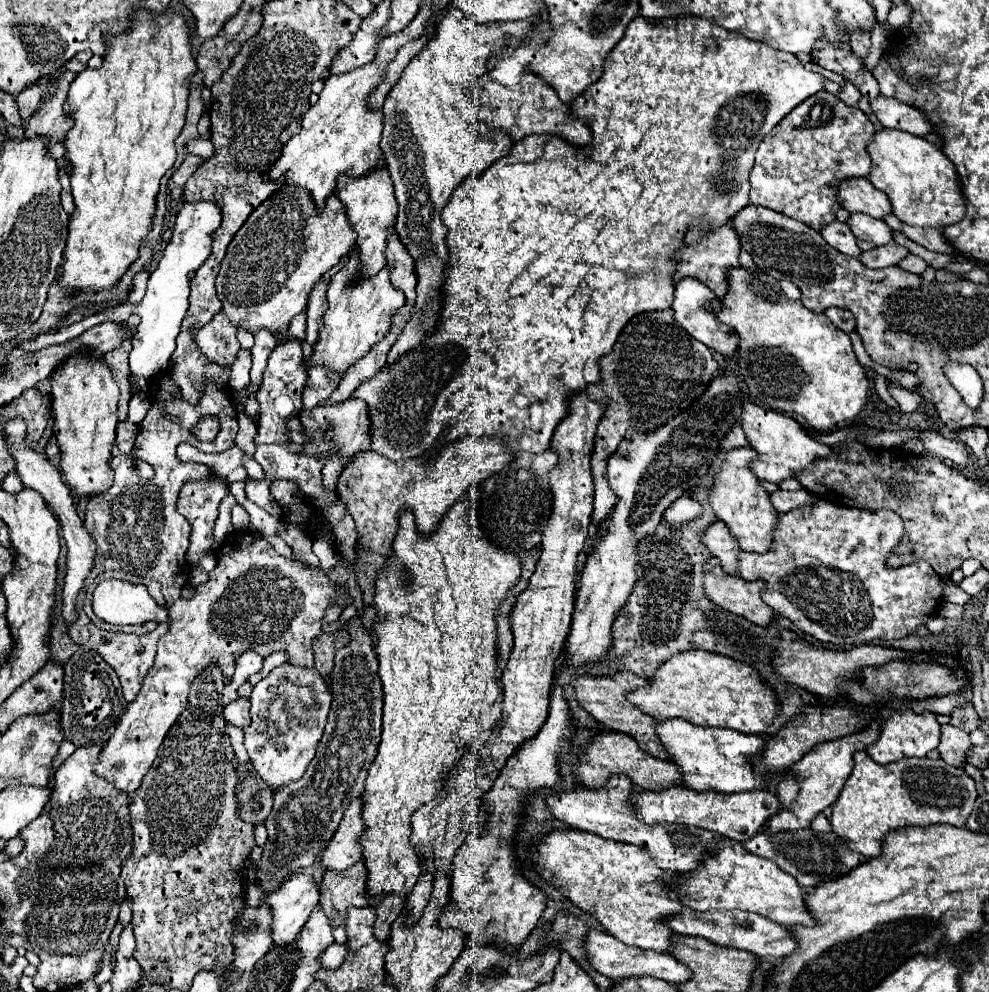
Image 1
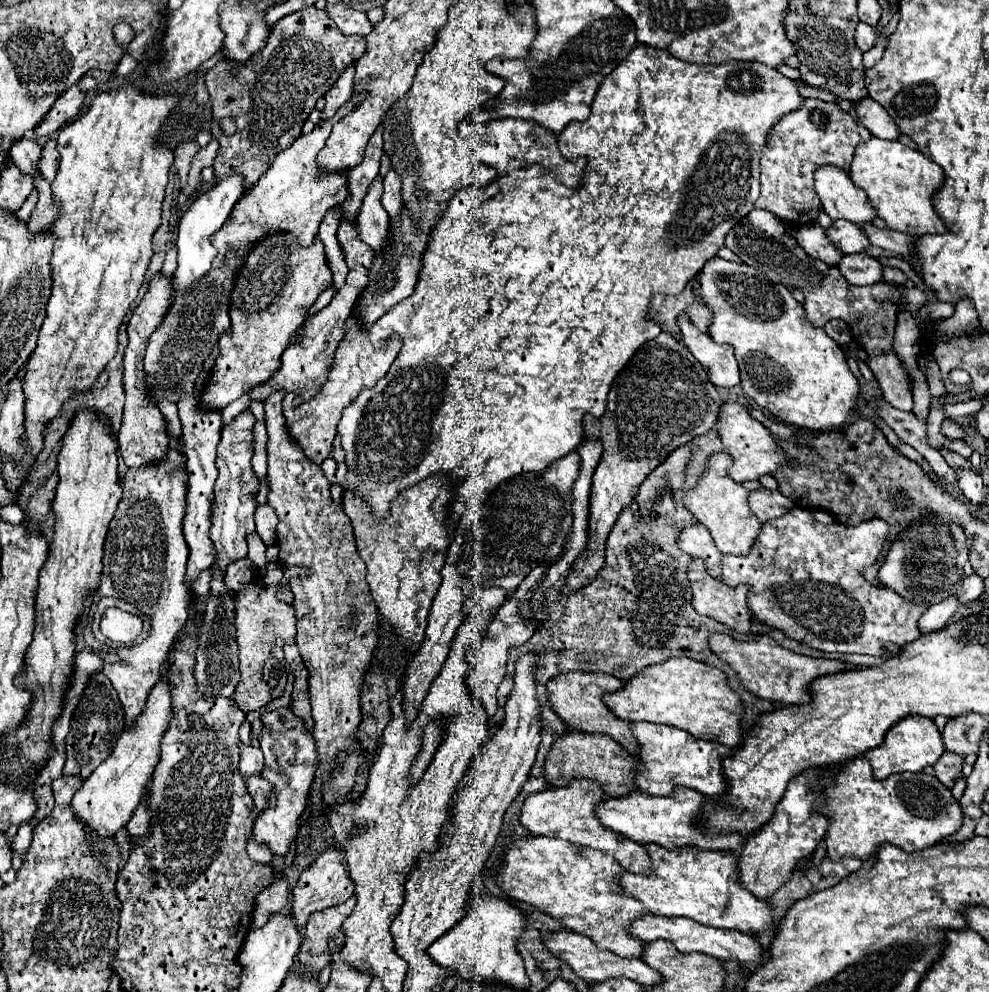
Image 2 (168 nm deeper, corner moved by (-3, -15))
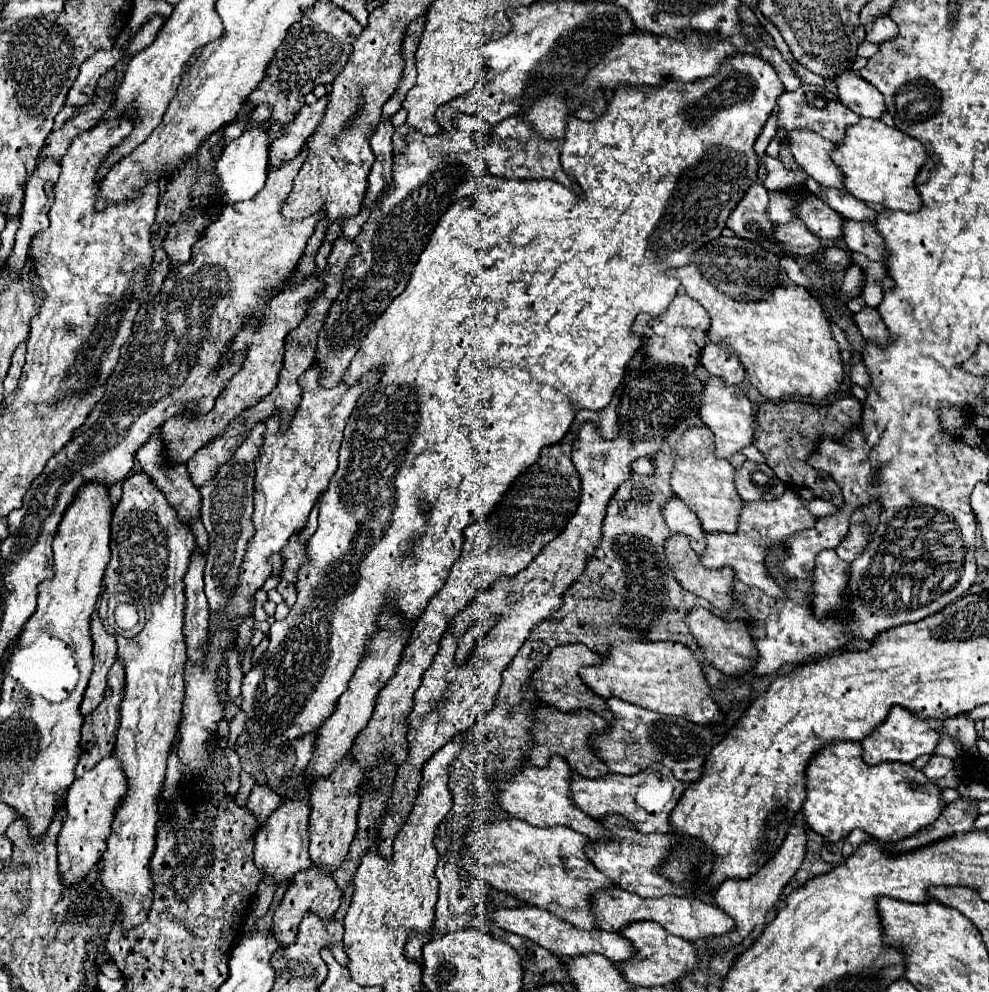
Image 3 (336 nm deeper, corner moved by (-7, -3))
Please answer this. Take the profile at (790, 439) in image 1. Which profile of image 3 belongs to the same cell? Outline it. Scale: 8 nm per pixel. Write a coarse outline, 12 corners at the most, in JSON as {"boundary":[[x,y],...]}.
{"boundary":[[704,381],[698,415],[714,455],[752,443],[754,413],[740,387]]}

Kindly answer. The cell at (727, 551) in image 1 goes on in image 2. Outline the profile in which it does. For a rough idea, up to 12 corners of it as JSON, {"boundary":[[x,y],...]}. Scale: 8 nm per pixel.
{"boundary":[[700,523],[684,529],[678,547],[706,561],[720,579],[722,553]]}

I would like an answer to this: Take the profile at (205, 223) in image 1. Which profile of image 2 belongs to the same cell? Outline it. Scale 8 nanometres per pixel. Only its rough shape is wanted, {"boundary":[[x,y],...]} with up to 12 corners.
{"boundary":[[240,175],[204,191],[178,225],[176,295],[212,269],[220,231],[244,195]]}

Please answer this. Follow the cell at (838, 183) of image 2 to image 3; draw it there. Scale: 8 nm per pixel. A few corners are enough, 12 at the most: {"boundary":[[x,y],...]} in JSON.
{"boundary":[[808,129],[792,131],[798,165],[820,185],[844,189],[830,159],[832,141]]}

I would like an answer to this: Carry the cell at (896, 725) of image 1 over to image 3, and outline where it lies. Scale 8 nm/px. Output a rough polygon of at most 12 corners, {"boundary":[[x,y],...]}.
{"boundary":[[896,705],[864,741],[868,765],[932,755],[940,735]]}

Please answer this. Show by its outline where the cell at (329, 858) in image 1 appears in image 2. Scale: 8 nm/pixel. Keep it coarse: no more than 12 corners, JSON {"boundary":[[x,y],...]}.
{"boundary":[[330,847],[292,891],[298,925],[354,895],[342,849]]}

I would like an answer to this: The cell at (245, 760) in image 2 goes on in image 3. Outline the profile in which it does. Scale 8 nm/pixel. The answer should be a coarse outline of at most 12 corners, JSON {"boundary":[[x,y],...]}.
{"boundary":[[254,785],[248,809],[264,819],[280,807],[282,797],[272,787]]}

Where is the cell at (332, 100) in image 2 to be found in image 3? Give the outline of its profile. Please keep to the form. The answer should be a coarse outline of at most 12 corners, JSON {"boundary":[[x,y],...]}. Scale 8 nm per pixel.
{"boundary":[[328,97],[302,107],[270,145],[270,169],[294,159],[324,117]]}

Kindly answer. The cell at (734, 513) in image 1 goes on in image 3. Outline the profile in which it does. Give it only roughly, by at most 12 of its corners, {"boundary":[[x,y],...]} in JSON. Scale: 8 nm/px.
{"boundary":[[708,427],[672,447],[670,487],[704,531],[736,531],[734,467]]}

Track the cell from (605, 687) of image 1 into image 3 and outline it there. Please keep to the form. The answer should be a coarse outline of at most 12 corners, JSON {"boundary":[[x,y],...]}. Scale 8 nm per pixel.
{"boundary":[[580,643],[554,647],[532,675],[538,697],[560,711],[588,707],[612,723],[580,667],[600,655]]}

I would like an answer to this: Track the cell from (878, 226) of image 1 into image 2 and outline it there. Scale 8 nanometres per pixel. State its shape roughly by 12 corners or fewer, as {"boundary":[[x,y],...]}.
{"boundary":[[832,221],[826,233],[844,253],[870,247],[856,223]]}

